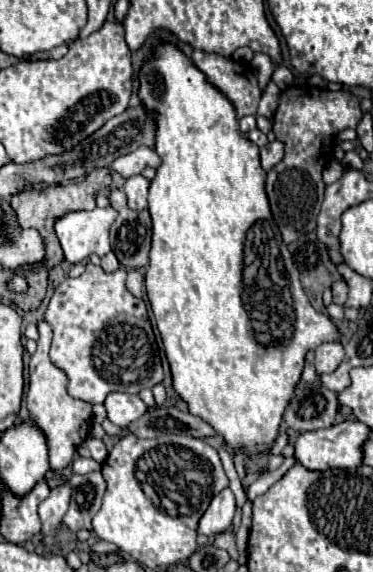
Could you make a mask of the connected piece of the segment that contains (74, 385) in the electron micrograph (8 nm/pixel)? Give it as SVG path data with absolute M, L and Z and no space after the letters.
M89 262L85 274L81 274L79 278L67 278L55 290L55 296L51 298L49 308L45 312L45 320L53 328L51 360L65 370L69 378L69 386L67 386L69 394L89 404L103 404L107 394L115 390L137 394L143 388L153 388L163 380L161 356L159 356L151 322L147 320L145 302L141 298L135 298L125 288L125 280L127 280L127 268L121 266L119 270L107 274L101 266Z

